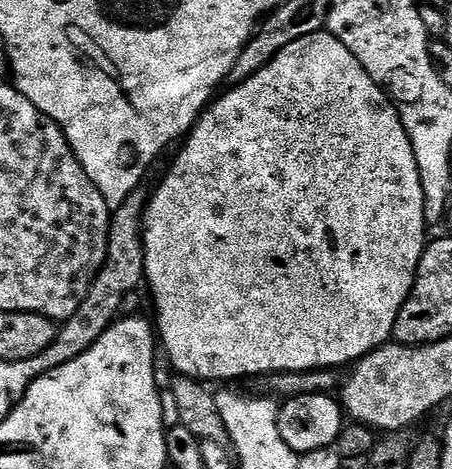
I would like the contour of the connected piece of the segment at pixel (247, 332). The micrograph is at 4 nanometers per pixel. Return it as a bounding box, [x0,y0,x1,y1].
[143,29,429,384]

